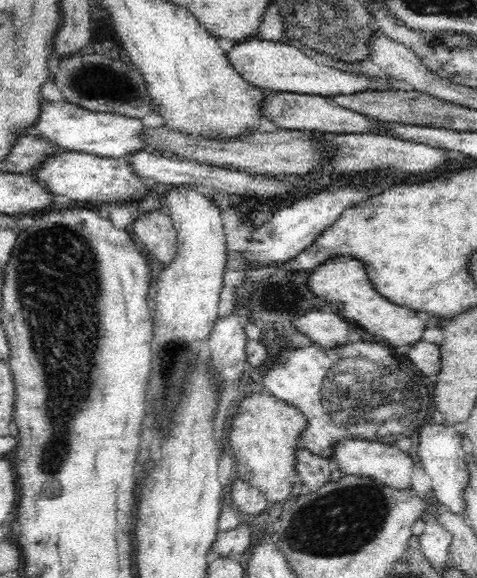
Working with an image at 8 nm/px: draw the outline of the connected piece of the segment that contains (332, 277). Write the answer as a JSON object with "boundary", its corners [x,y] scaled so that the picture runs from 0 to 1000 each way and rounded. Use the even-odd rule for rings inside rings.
{"boundary":[[[702,443],[677,453],[656,467],[644,486],[648,500],[681,517],[688,524],[715,526],[715,545],[732,559],[748,562],[769,576],[778,576],[790,587],[813,590],[824,600],[843,609],[843,614],[862,621],[864,631],[893,651],[920,645],[925,619],[920,599],[883,588],[891,569],[891,557],[874,548],[874,540],[811,521],[799,514],[788,500],[782,500],[771,481],[765,460],[751,448],[727,448],[719,443]]]}

